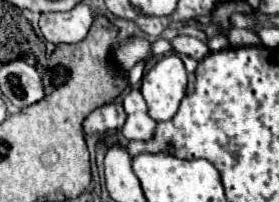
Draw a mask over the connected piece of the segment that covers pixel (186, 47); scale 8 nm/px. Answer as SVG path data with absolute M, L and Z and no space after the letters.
M177 35L177 37L173 37L169 43L171 43L173 51L183 53L183 55L189 55L189 57L193 57L193 59L197 59L197 61L201 61L201 59L209 53L209 47L207 47L205 43L201 43L199 39L195 39L195 37Z

